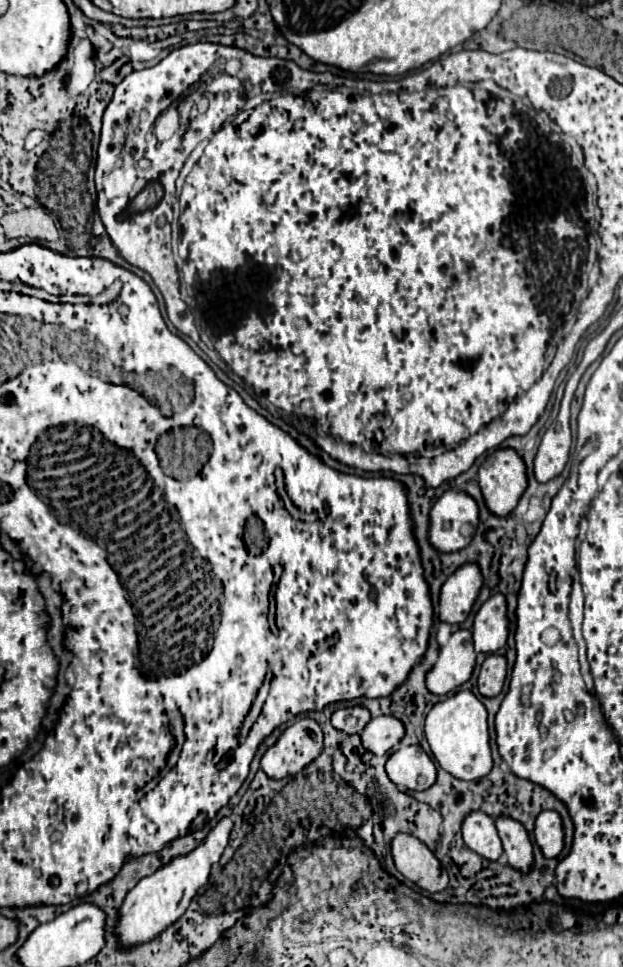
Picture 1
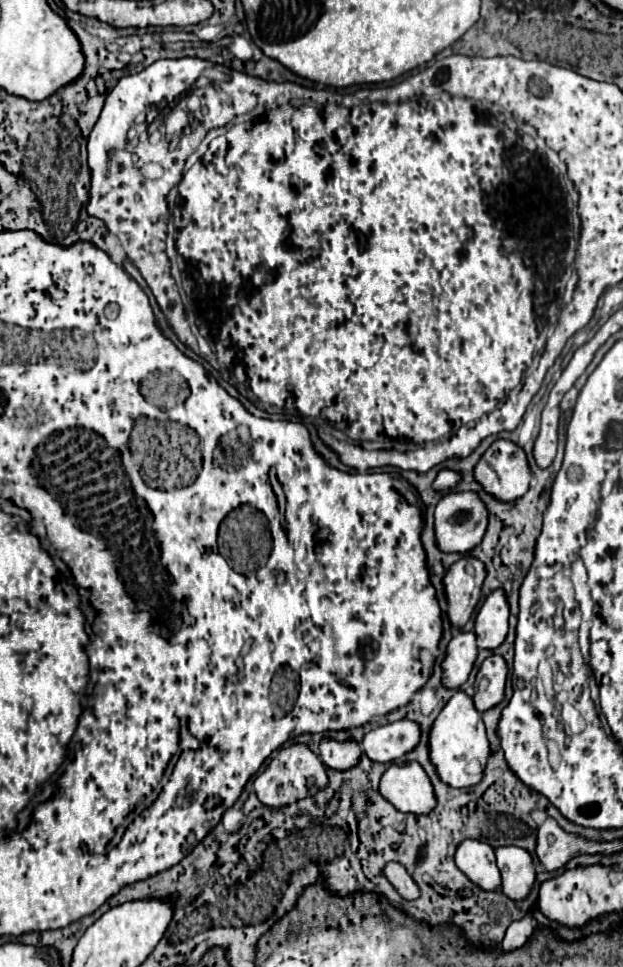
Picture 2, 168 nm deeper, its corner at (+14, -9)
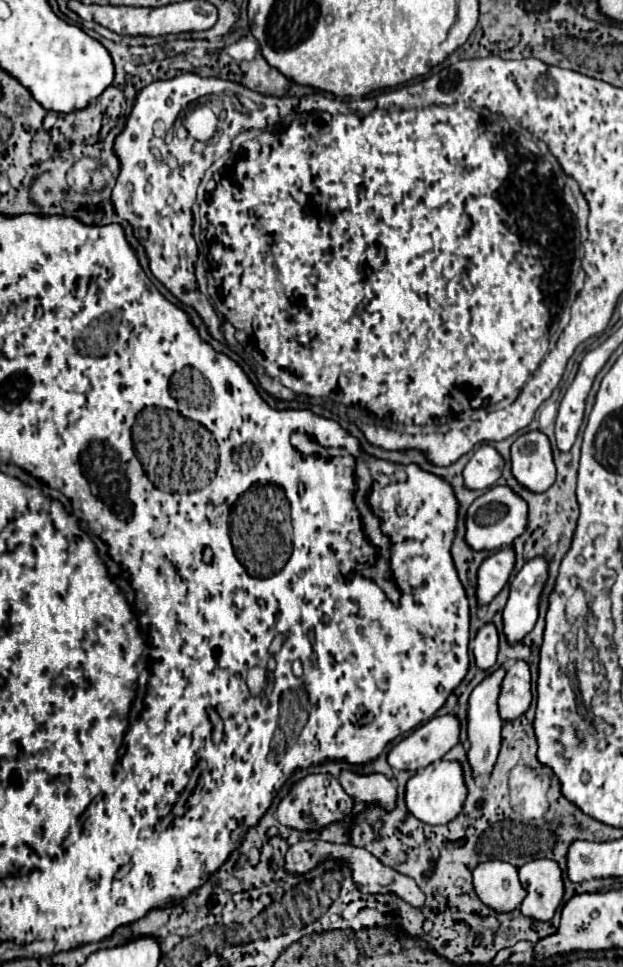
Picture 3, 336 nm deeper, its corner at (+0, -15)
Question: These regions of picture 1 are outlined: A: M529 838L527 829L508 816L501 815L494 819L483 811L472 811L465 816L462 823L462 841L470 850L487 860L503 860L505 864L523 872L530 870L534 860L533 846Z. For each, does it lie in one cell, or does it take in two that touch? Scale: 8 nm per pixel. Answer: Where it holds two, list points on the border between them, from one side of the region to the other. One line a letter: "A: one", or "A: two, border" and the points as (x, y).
A: two, border (494, 819), (493, 821), (502, 847), (502, 859)

